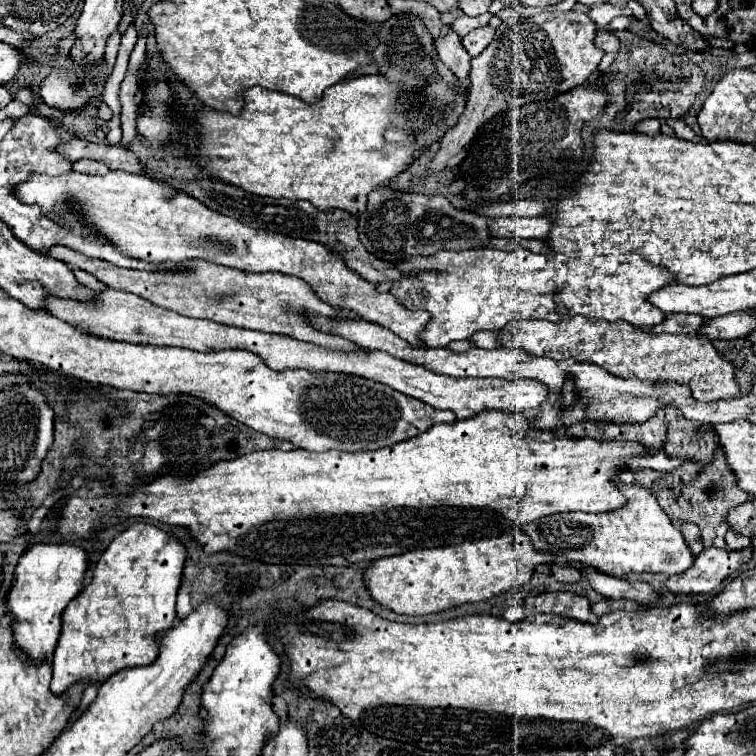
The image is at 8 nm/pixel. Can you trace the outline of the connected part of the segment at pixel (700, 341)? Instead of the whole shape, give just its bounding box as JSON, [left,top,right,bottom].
[497,316,739,400]

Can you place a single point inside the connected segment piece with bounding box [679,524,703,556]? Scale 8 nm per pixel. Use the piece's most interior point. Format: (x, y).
(690, 531)

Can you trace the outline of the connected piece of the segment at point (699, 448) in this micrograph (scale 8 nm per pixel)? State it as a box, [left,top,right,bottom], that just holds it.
[663,406,715,466]

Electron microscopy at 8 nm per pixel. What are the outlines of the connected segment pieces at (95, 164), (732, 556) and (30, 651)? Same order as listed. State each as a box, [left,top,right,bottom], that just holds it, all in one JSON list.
[[73,160,109,174],[665,548,753,594],[7,544,87,658]]

